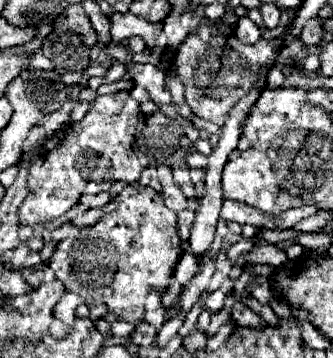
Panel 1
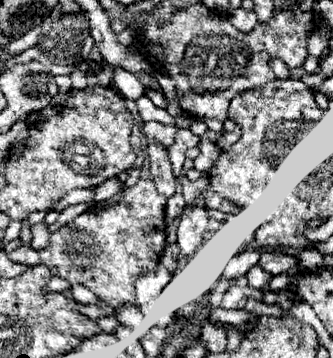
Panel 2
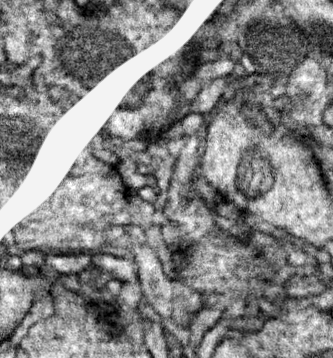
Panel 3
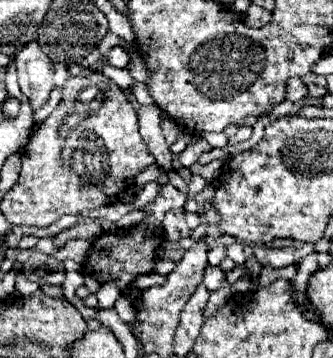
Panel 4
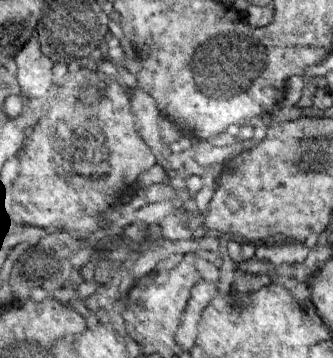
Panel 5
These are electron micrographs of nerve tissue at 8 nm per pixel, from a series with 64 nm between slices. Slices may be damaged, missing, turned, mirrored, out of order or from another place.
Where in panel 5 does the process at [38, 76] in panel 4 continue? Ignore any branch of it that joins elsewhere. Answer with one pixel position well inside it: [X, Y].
[35, 73]

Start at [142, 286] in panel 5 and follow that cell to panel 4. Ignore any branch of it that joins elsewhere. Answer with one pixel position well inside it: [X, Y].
[159, 311]

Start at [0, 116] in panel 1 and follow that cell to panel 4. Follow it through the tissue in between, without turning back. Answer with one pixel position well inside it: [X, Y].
[10, 108]

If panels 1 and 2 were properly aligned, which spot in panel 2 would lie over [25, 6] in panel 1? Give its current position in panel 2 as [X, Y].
[23, 4]

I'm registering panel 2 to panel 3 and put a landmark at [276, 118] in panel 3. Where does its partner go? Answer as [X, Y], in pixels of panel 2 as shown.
[56, 104]

